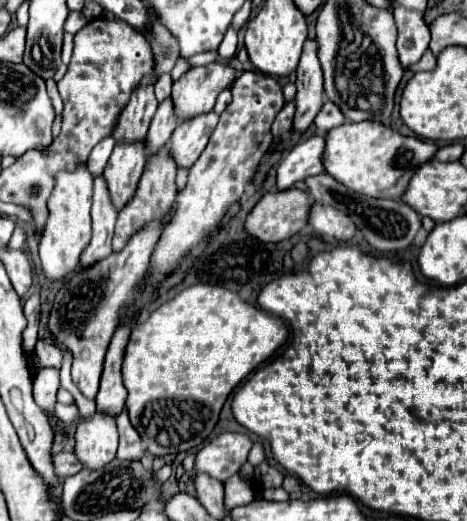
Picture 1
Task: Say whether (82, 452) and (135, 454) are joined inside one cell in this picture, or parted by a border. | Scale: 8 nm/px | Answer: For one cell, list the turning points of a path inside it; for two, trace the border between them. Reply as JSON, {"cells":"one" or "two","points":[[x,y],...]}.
{"cells":"two","points":[[115,418],[117,430],[119,433],[119,445],[117,448],[115,458]]}

